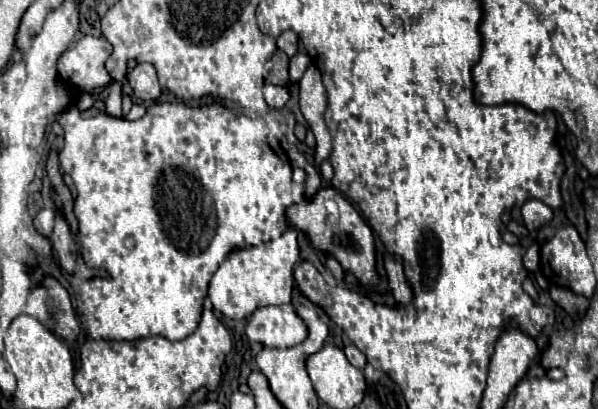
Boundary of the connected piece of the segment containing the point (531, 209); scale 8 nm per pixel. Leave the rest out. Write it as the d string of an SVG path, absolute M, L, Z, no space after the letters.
M528 200L522 206L522 218L524 218L524 226L530 232L534 232L552 220L552 210L540 200Z

